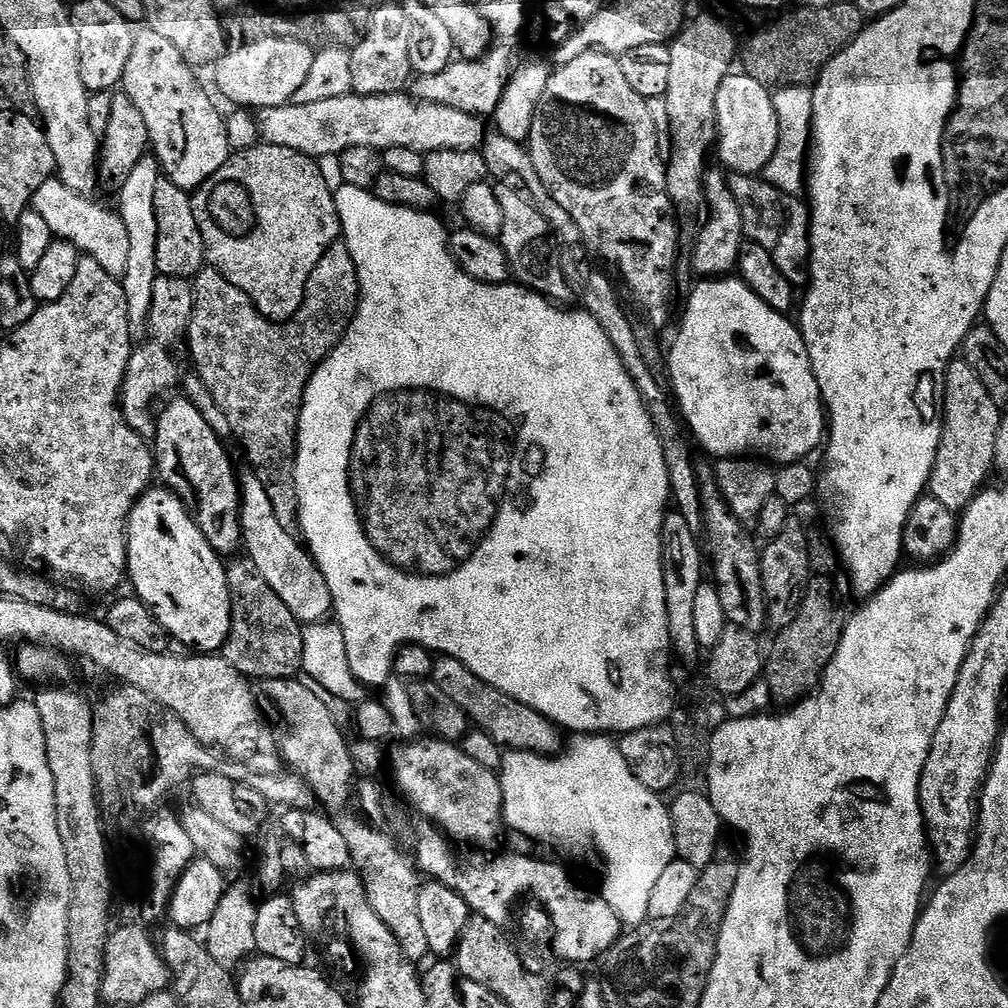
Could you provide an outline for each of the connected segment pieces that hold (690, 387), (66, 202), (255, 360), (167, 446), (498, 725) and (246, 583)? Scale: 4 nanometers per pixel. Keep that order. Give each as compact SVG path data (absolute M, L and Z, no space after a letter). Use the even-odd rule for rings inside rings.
M704 278L700 285L693 290L688 298L688 313L684 316L684 322L680 326L680 333L672 344L672 352L666 356L666 376L672 379L670 392L674 397L674 403L682 415L686 428L694 437L695 443L705 448L712 458L731 460L733 458L759 458L773 465L799 464L809 459L808 455L816 447L823 445L826 440L826 409L824 397L820 395L820 387L814 378L814 370L810 366L810 354L806 350L806 342L802 338L799 327L788 321L789 317L783 312L775 312L754 290L750 290L739 278Z
M53 178L47 180L38 189L32 198L31 207L38 214L42 214L46 226L50 226L55 239L70 242L74 247L80 249L85 257L96 260L98 266L102 266L102 270L106 270L110 275L117 278L123 277L127 263L130 262L130 237L126 234L126 222L122 222L119 211L112 209L111 212L110 209L102 208L100 205L95 204L94 201L95 199L70 190L70 186L63 184L59 178Z
M337 242L326 250L322 262L314 266L306 294L298 314L293 320L283 324L273 324L271 320L250 302L238 286L234 286L215 268L205 267L194 277L196 305L192 311L192 322L186 337L187 347L192 350L192 360L196 363L195 375L210 390L214 402L226 414L234 440L244 447L248 455L251 471L262 482L270 502L274 505L274 514L287 532L295 533L300 522L300 503L296 489L296 435L300 425L300 411L304 405L304 395L310 378L327 356L335 350L338 342L348 332L352 320L356 317L356 308L360 305L360 283L354 258L343 242Z
M178 396L157 417L154 458L157 471L159 475L160 472L162 474L161 481L187 506L188 513L194 518L195 525L202 531L203 537L210 542L211 548L222 556L227 556L228 553L241 547L243 536L240 524L238 476L237 473L234 474L230 456L223 444L225 444L223 439L185 396Z
M444 656L433 663L430 680L431 683L439 686L442 694L446 694L446 698L450 698L453 702L458 702L460 709L468 715L469 721L479 731L490 734L490 738L494 738L494 742L500 745L501 749L514 752L532 752L535 756L547 756L549 758L555 757L561 751L562 740L560 744L560 735L562 735L562 732L557 725L542 714L538 714L530 706L520 704L514 698L494 690L494 686L482 682L482 678L478 678L478 674L474 674L466 666L462 666L462 662L458 662L452 656Z
M247 558L236 560L233 564L227 565L228 569L228 589L232 599L232 625L228 641L224 643L222 655L224 661L234 670L238 670L242 675L248 677L249 681L267 682L269 680L291 680L302 669L302 650L304 649L304 628L294 614L290 614L290 609L286 607L286 602L270 590L270 582L262 578L262 570L254 566L254 562Z

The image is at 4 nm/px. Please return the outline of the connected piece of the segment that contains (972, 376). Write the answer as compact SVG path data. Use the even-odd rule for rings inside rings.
M962 358L953 359L945 367L943 397L944 429L927 491L960 514L989 483L988 475L993 475L994 445L998 442L1002 408L990 398L990 390L982 386L982 378Z

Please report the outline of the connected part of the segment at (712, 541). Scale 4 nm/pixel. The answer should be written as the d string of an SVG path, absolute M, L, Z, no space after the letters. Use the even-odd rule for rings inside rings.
M697 467L696 477L700 480L700 501L704 511L704 524L708 528L708 544L712 547L712 572L714 583L718 590L718 598L722 598L722 610L726 610L729 625L737 628L744 628L747 632L760 634L764 627L769 627L768 603L764 597L764 583L762 582L762 570L760 569L761 549L756 548L752 541L752 536L746 525L730 510L730 506L725 502L723 494L720 493L720 487L716 481L715 471L711 467Z

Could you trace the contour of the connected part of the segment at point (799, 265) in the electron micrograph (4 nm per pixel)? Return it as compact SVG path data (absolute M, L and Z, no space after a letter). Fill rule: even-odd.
M728 176L730 194L742 210L745 237L774 258L774 266L786 277L792 287L800 290L809 283L812 274L812 222L810 208L800 196L779 192L774 185L760 176Z

